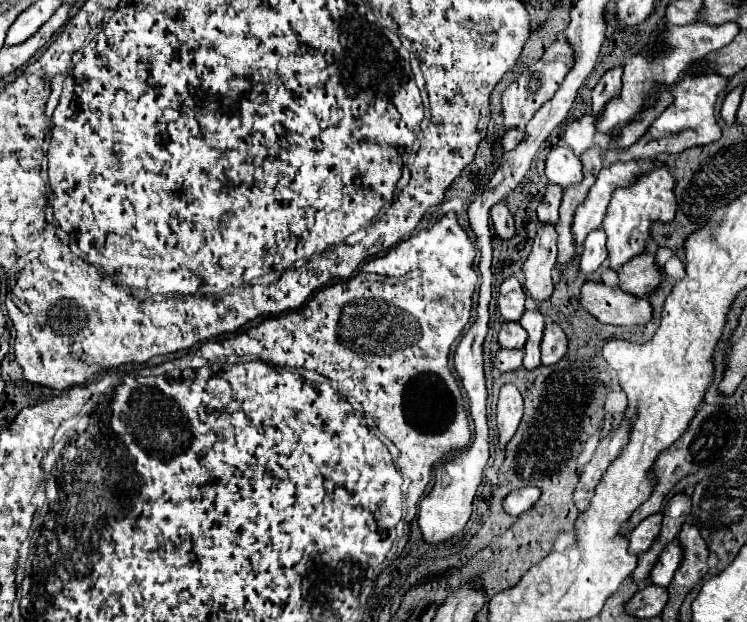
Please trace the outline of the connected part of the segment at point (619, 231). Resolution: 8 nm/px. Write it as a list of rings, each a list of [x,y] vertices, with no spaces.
[[[658,168],[650,174],[640,176],[638,182],[628,190],[616,190],[610,200],[604,224],[602,224],[602,228],[608,236],[606,248],[610,254],[610,258],[608,258],[610,268],[618,270],[628,260],[632,260],[636,254],[642,254],[646,250],[646,242],[650,238],[650,228],[656,222],[668,224],[670,220],[674,220],[674,212],[676,212],[674,178],[668,168]]]

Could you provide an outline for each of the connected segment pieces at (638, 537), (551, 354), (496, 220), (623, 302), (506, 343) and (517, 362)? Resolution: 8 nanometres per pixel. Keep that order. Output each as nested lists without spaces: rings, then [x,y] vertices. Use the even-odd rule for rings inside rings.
[[[658,512],[658,514],[652,514],[652,516],[644,518],[644,520],[630,532],[630,546],[628,546],[628,550],[630,550],[632,554],[646,552],[646,550],[652,546],[654,538],[656,538],[658,532],[660,532],[662,518],[664,518],[664,516],[662,516],[660,512]]]
[[[548,322],[542,338],[542,364],[552,366],[560,362],[566,356],[566,350],[568,350],[568,338],[564,330],[558,324]]]
[[[504,202],[502,204],[496,204],[492,208],[492,224],[494,224],[494,232],[496,232],[496,236],[500,240],[510,240],[516,234],[514,218],[508,212],[508,206]]]
[[[586,282],[580,294],[582,306],[602,324],[612,326],[644,326],[652,320],[652,304],[620,288]]]
[[[504,322],[498,334],[500,348],[524,348],[526,344],[526,330],[520,326],[520,322]]]
[[[498,350],[498,354],[492,358],[494,368],[500,372],[514,372],[516,368],[522,366],[524,350]]]

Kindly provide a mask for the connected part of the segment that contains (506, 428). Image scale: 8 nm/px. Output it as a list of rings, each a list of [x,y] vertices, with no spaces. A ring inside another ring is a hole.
[[[506,384],[500,388],[500,398],[498,398],[498,444],[500,450],[506,452],[506,444],[518,430],[518,424],[524,414],[524,404],[518,388],[512,384]]]

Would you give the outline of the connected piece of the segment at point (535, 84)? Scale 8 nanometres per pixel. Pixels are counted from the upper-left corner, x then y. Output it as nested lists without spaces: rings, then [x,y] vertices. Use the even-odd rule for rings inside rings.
[[[556,40],[542,56],[540,62],[536,62],[532,68],[528,68],[516,82],[512,82],[504,94],[502,94],[502,114],[504,114],[504,136],[502,136],[502,150],[510,152],[512,148],[516,148],[522,142],[524,136],[524,128],[528,124],[528,120],[534,116],[534,112],[546,104],[554,92],[558,90],[558,86],[562,84],[566,72],[574,66],[574,54],[570,52],[570,46],[566,44],[566,40]]]

